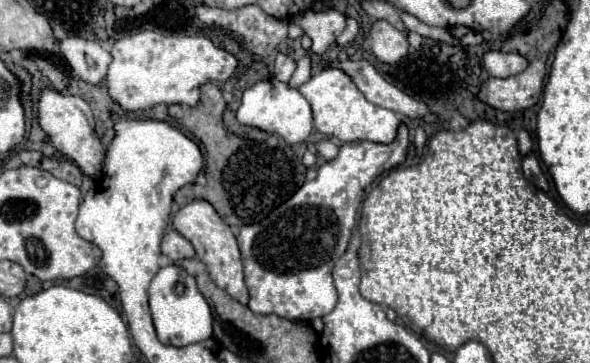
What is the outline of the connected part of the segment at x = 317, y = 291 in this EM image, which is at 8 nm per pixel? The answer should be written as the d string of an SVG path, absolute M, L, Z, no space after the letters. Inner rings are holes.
M404 124L400 126L396 140L386 146L370 144L370 142L342 144L334 160L322 162L318 166L318 174L314 180L306 180L304 186L300 186L300 190L296 190L286 202L276 206L262 222L240 228L240 234L236 236L236 240L240 246L246 286L250 292L248 308L252 312L276 314L288 320L308 320L310 322L334 310L338 294L332 282L332 268L348 248L348 240L356 224L357 210L363 202L363 199L360 199L361 191L364 195L366 186L370 186L378 176L402 164L406 158L406 148L408 148L408 130Z

